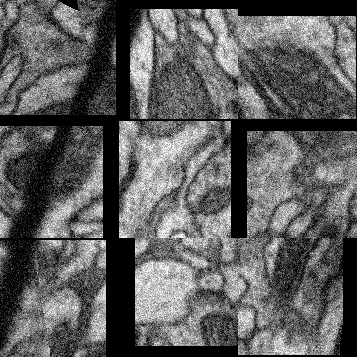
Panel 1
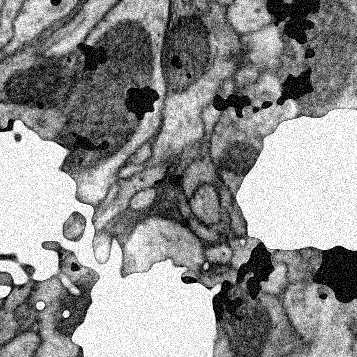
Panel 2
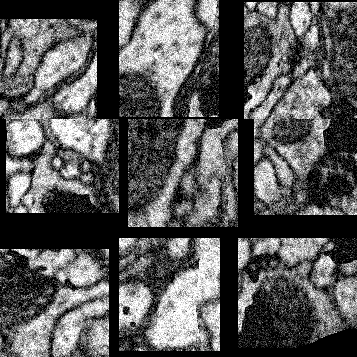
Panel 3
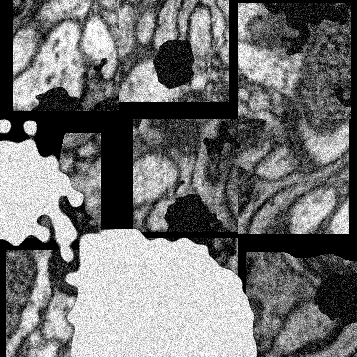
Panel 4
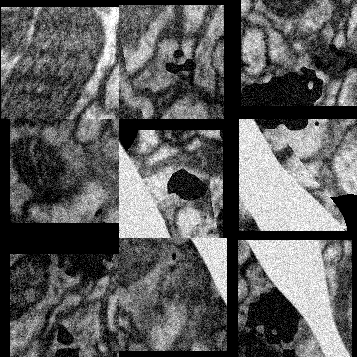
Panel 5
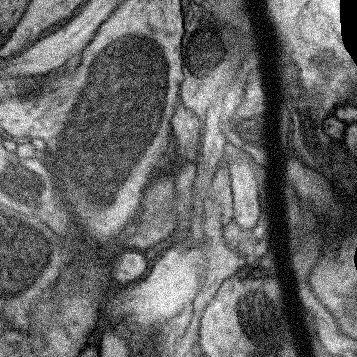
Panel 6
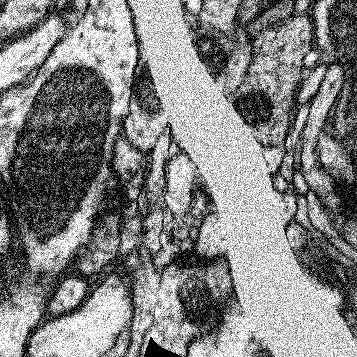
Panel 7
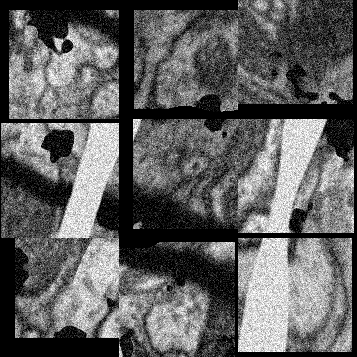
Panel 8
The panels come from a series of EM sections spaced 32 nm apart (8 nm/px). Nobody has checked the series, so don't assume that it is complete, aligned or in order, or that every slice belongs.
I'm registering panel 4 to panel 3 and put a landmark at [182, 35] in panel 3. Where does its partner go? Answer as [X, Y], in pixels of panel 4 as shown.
[69, 68]

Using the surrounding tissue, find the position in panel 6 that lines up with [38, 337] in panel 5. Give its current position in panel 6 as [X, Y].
[231, 90]

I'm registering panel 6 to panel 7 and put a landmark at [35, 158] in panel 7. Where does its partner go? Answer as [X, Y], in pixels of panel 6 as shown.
[94, 121]

